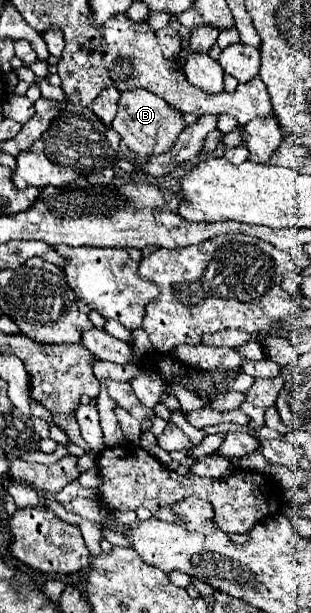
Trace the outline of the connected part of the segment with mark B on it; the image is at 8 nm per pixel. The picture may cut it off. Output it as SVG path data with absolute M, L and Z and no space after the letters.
M135 89L135 91L125 91L119 97L117 103L117 115L113 119L113 129L121 135L121 141L135 153L151 157L151 155L163 155L171 149L173 141L185 129L187 123L183 119L181 123L181 113L173 109L165 99L153 95L151 91Z

